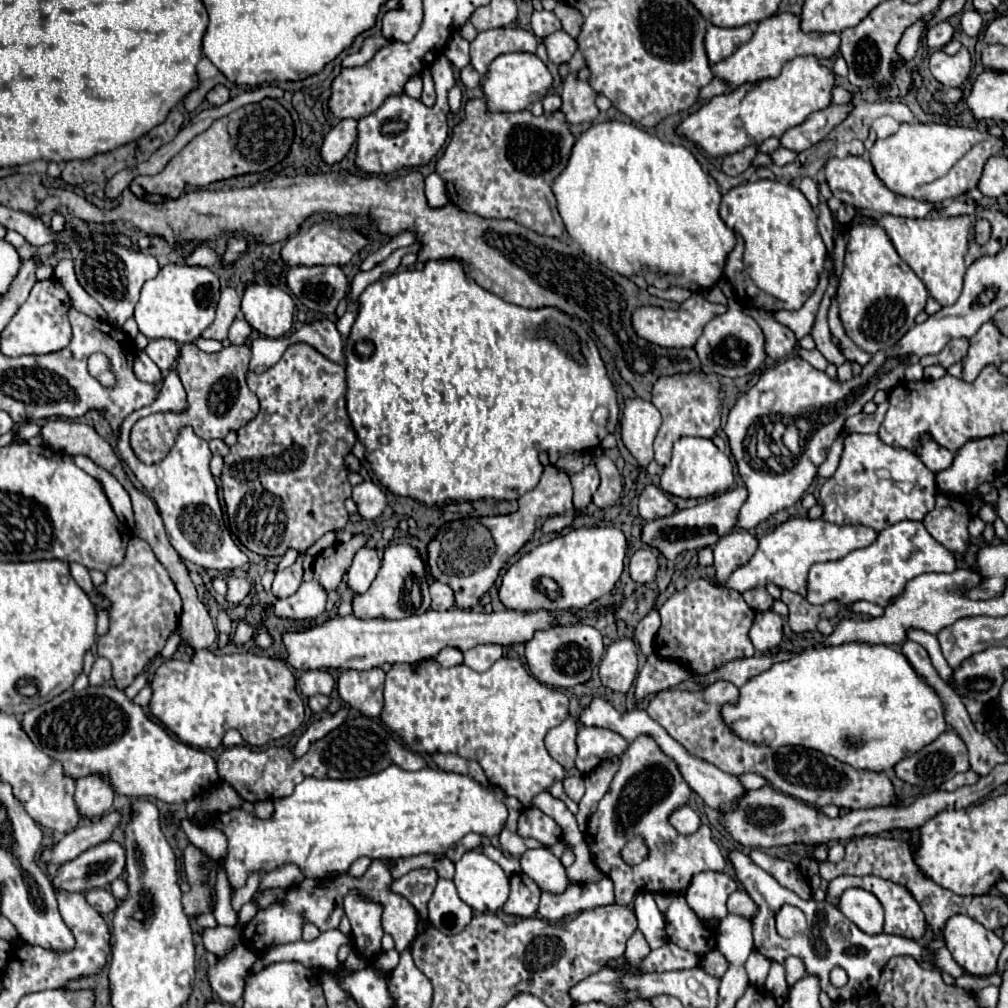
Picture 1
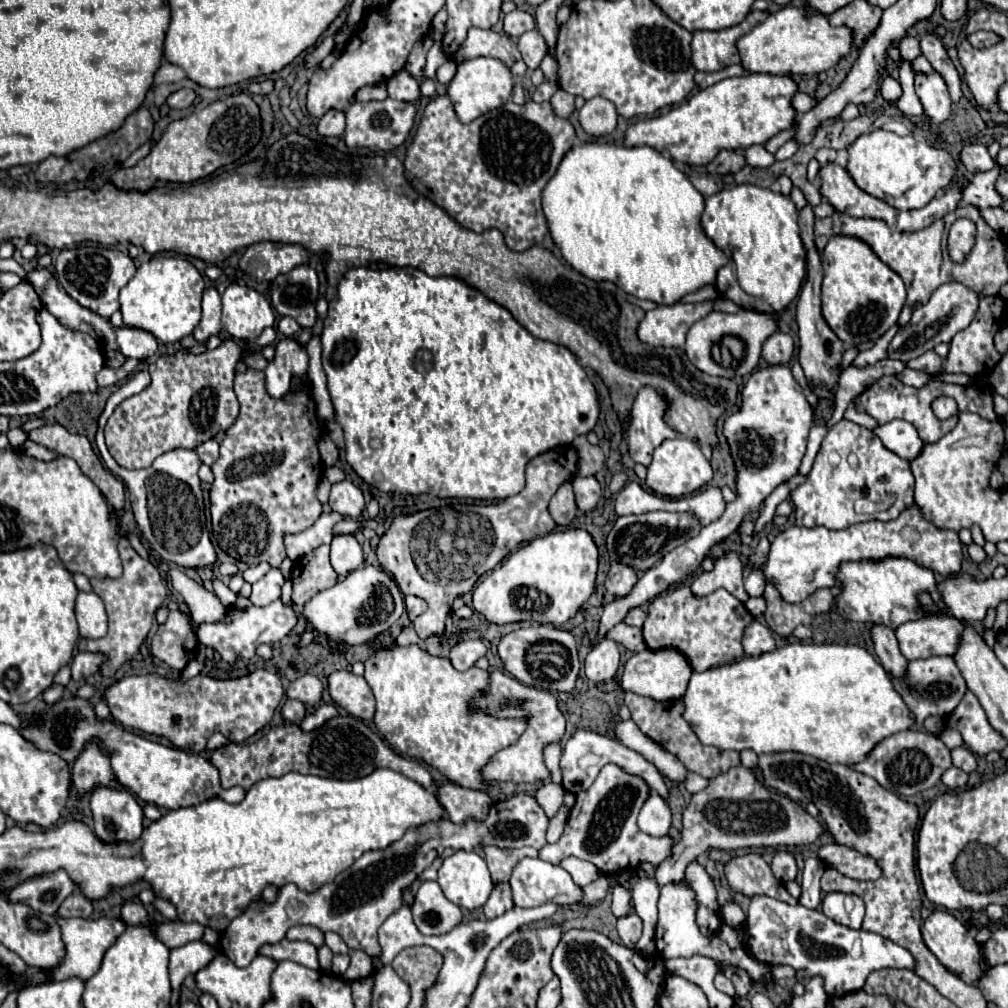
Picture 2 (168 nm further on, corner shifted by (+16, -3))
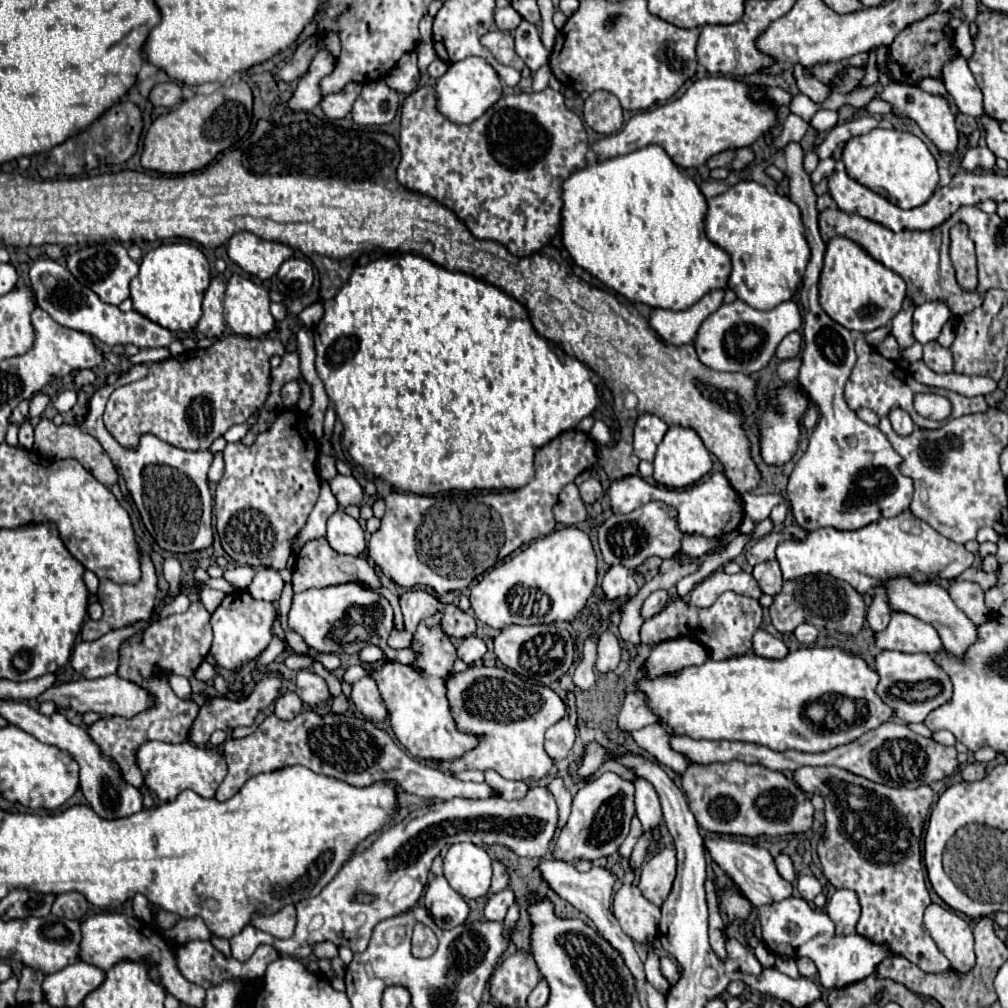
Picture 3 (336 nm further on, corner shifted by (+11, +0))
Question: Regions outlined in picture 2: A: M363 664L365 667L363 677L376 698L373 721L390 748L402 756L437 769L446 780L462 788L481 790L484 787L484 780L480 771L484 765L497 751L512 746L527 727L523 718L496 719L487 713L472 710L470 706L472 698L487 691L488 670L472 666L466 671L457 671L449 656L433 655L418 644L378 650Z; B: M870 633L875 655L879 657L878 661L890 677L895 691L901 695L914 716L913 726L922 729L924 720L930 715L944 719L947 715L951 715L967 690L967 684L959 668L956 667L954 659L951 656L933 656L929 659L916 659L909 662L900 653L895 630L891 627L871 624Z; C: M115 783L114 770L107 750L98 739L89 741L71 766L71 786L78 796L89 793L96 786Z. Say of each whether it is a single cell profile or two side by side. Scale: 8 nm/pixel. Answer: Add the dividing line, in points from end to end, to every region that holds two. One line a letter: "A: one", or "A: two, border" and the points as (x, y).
A: one
B: two, border (908, 661), (906, 671), (901, 677), (888, 674)
C: one

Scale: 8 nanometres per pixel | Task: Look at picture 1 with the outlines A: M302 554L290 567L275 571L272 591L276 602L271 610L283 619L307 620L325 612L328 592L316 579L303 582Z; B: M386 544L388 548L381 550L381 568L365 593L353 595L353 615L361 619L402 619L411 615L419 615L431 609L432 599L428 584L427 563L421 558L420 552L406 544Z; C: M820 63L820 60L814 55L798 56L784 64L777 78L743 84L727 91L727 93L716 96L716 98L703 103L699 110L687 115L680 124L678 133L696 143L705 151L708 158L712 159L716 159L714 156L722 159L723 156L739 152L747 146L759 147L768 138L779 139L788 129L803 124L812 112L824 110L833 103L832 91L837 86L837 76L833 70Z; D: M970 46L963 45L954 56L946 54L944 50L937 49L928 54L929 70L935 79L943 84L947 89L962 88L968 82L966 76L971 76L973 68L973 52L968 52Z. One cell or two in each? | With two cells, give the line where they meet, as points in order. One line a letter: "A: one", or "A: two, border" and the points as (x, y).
A: two, border (302, 581), (293, 594), (277, 599)
B: one
C: one
D: one

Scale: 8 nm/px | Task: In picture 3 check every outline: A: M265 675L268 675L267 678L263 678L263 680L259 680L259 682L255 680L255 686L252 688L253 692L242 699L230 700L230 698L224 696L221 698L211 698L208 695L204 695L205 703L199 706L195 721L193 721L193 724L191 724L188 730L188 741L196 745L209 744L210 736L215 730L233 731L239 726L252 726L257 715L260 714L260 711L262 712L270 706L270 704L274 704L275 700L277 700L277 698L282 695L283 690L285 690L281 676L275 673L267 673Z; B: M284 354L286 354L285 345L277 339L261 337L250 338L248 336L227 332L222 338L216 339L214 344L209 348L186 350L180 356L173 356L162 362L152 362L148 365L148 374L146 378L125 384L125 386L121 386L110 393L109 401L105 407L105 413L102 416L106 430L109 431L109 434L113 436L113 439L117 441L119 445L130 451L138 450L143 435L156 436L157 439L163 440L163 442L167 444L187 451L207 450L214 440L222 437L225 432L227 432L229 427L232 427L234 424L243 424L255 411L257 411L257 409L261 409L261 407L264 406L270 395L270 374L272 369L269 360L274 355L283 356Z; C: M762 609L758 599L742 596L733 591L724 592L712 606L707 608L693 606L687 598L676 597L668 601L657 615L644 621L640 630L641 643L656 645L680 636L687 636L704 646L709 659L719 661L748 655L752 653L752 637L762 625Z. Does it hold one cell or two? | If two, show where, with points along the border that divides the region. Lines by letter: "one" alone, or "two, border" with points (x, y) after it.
A: one
B: one
C: one

